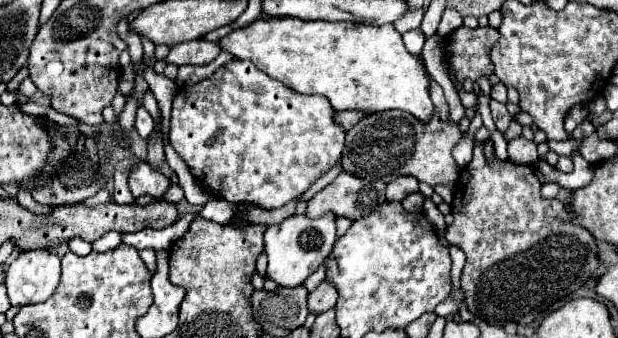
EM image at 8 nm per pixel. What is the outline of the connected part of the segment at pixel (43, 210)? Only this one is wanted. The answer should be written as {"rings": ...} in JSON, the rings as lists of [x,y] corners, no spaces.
{"rings":[[[18,186],[18,202],[20,202],[22,206],[26,206],[28,210],[36,212],[36,214],[48,214],[48,212],[50,212],[50,206],[40,206],[40,204],[36,204],[34,198],[32,198],[32,194],[30,194],[28,190],[20,188],[20,186]]]}

